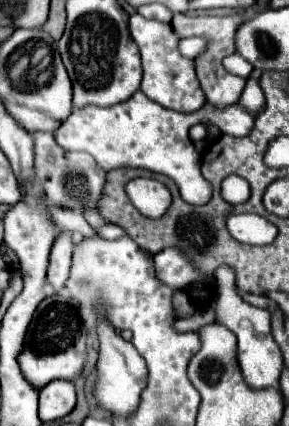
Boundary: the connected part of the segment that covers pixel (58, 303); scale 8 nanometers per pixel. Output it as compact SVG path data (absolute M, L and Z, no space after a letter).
M58 294L44 298L34 312L22 352L18 356L18 366L24 378L36 390L40 390L52 380L74 380L82 372L84 362L86 362L86 328L80 316L80 306L78 304L74 306L72 300L64 300Z

